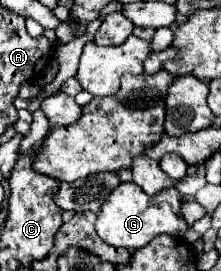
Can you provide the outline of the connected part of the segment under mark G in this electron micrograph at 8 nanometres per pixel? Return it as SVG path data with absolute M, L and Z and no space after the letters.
M122 182L110 192L104 206L100 208L100 214L96 220L96 232L106 244L128 248L128 250L144 248L158 234L182 236L188 230L188 224L180 214L180 204L182 200L176 188L168 188L156 196L148 196L134 182Z

